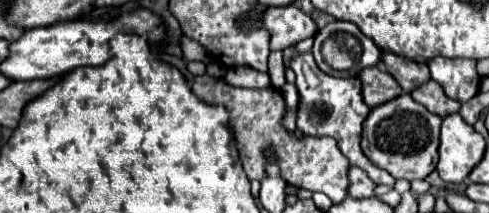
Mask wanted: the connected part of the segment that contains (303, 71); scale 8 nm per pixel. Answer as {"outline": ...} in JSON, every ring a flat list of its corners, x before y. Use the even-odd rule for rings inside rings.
{"outline":[[302,53,296,59,292,59,290,63,292,71,296,73,296,89,300,95,298,101,298,111,296,111,296,125,298,131,302,135,312,135,312,137,332,137,338,145,338,149,348,157,350,165,362,167,368,177,374,183,382,183,382,185,393,186,395,179,386,171,376,167,360,149,360,139,362,139,362,123,366,119,366,115,370,113,370,109,364,105,362,101,362,93,360,93,360,81,356,77,348,77,348,79,336,79,330,77,326,73,322,73,316,63,312,53]]}

